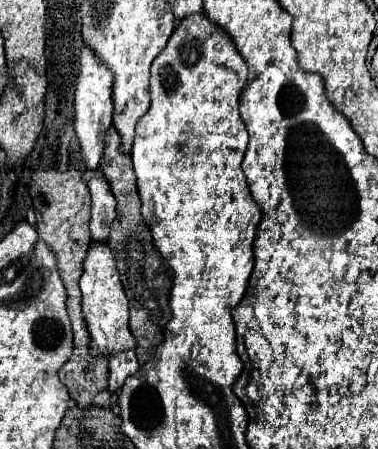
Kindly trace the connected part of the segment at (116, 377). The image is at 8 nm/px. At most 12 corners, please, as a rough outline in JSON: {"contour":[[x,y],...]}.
{"contour":[[134,349],[108,355],[110,391],[140,369]]}

